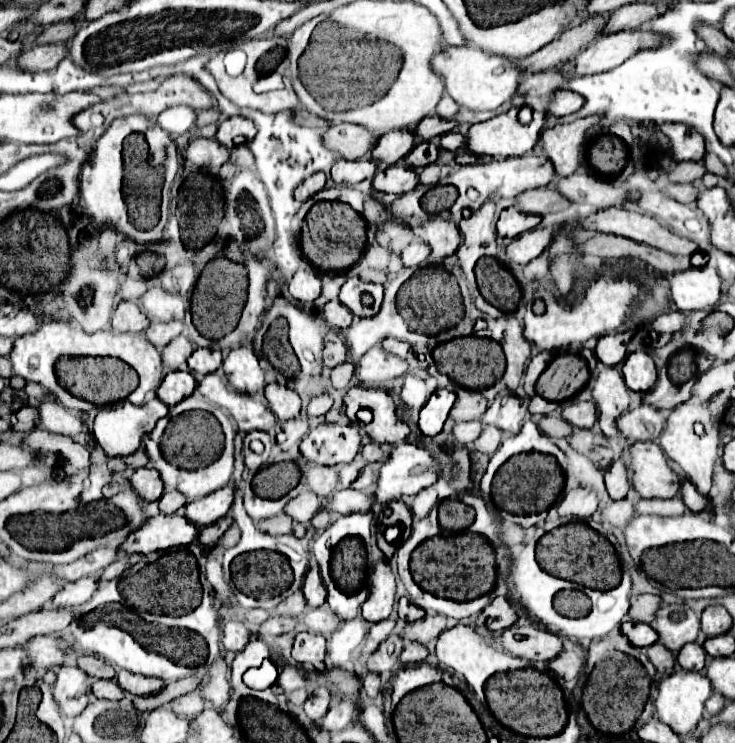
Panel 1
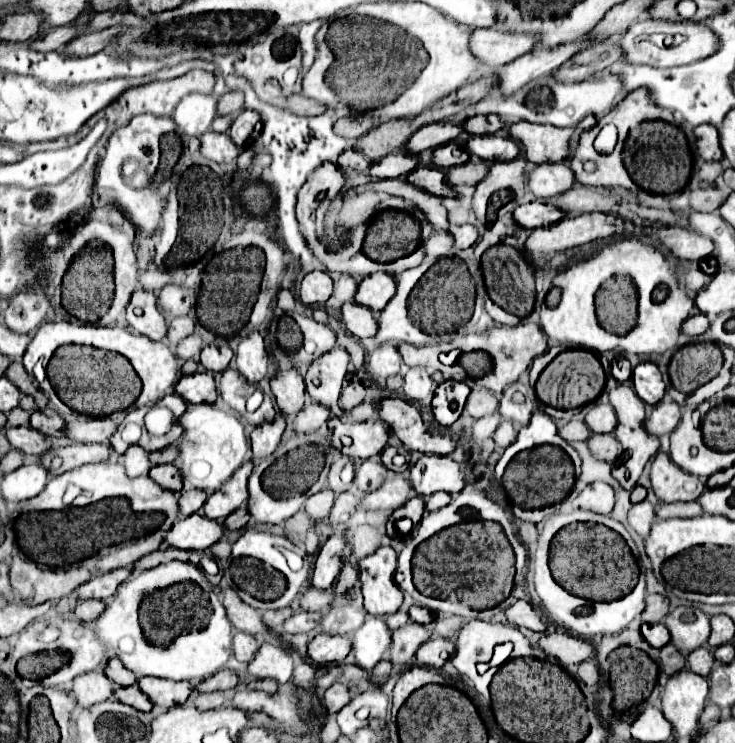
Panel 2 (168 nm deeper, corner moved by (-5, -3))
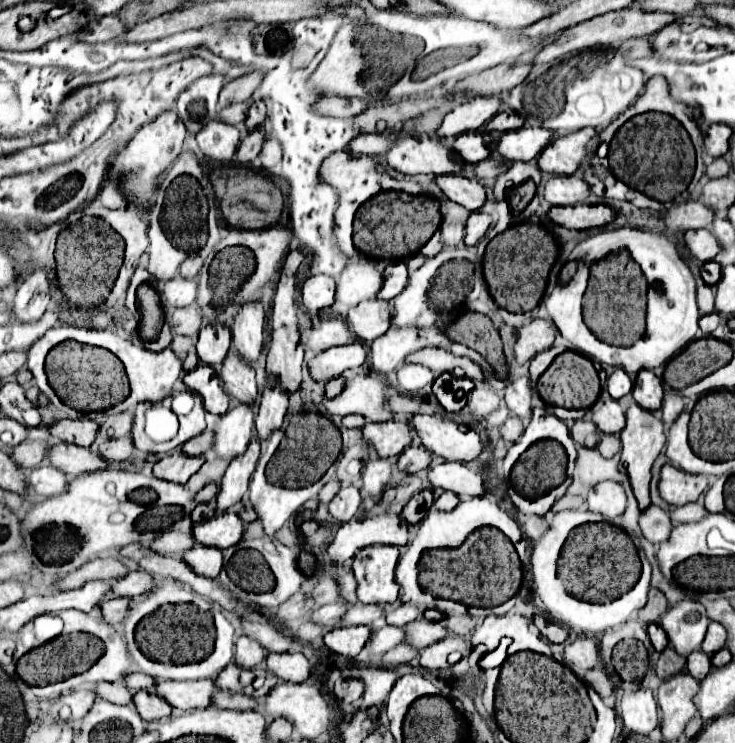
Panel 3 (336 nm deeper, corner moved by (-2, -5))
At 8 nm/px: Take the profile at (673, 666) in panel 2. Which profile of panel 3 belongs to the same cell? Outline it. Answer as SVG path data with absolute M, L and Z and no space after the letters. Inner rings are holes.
M668 646L660 658L658 658L658 664L656 664L656 674L660 678L668 678L668 676L674 676L678 674L680 670L684 670L686 666L686 658L682 658L680 654L676 654L676 650L672 650L672 646Z

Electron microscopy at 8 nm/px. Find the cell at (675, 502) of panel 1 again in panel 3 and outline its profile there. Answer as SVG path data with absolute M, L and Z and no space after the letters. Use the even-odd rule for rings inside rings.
M692 502L692 504L684 504L678 508L670 510L670 518L672 524L684 524L684 522L698 522L706 516L706 508L702 502Z

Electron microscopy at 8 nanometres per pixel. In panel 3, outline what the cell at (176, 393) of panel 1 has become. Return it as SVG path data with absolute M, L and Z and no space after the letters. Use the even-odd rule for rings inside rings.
M198 364L194 370L190 370L184 376L184 384L202 398L204 408L208 412L224 414L228 410L228 402L230 402L228 394L222 390L218 382L218 374L212 366Z

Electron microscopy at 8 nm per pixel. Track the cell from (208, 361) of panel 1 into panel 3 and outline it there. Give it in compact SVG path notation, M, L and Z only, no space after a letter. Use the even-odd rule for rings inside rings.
M212 324L200 332L196 350L204 364L208 364L208 366L222 364L228 354L228 348L230 348L230 330L228 328Z

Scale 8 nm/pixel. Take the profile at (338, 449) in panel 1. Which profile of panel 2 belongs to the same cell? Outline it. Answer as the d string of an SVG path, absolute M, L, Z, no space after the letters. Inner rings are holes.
M375 414L363 422L336 424L332 432L331 447L351 458L367 459L379 454L389 440L391 428ZM341 436L349 436L351 444L343 446Z

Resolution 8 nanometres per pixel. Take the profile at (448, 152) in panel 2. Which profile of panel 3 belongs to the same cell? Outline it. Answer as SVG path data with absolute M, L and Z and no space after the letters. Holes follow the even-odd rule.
M468 132L468 134L460 134L454 142L454 152L460 158L460 162L468 162L468 164L476 164L480 160L484 160L490 150L492 150L492 142L494 138L486 132Z

